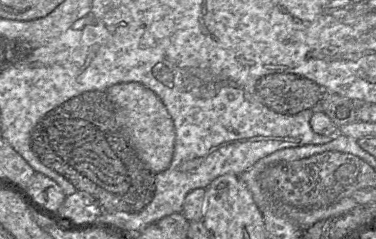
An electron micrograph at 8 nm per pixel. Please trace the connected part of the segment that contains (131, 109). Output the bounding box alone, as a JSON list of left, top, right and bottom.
[106,82,175,174]

